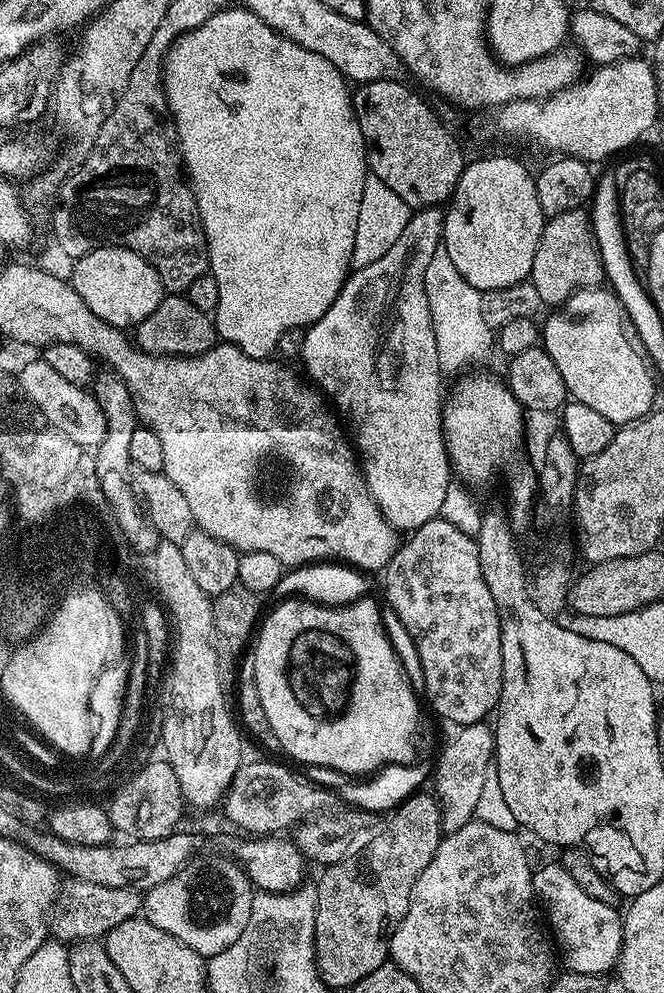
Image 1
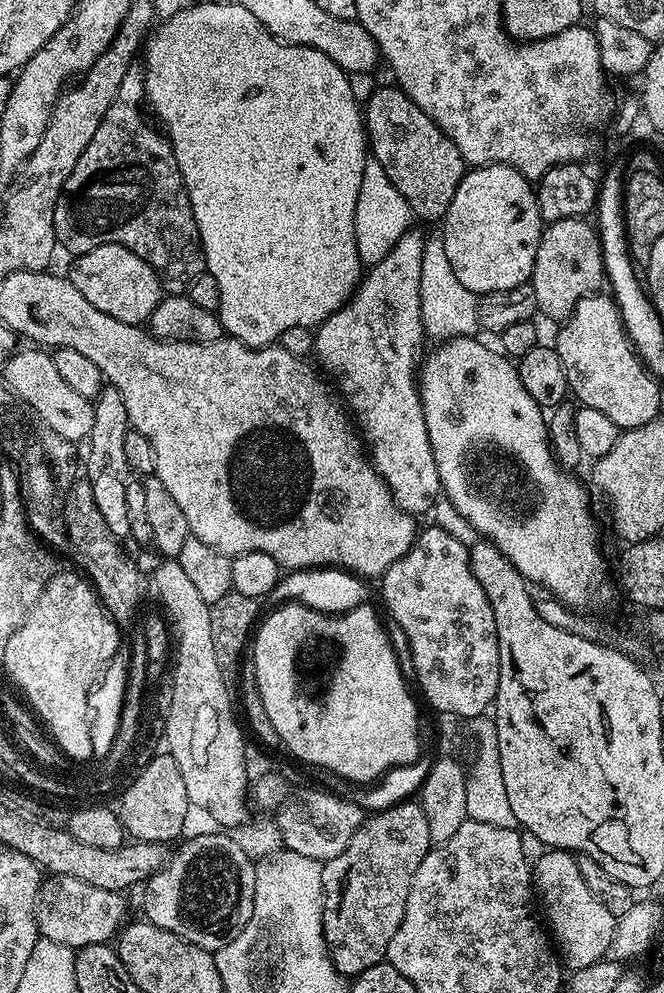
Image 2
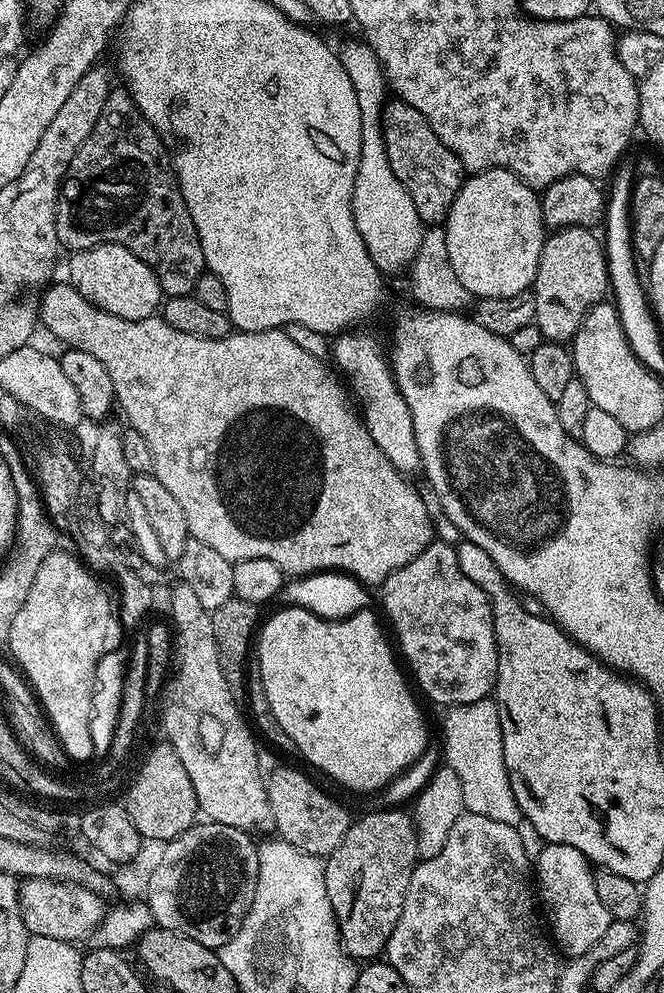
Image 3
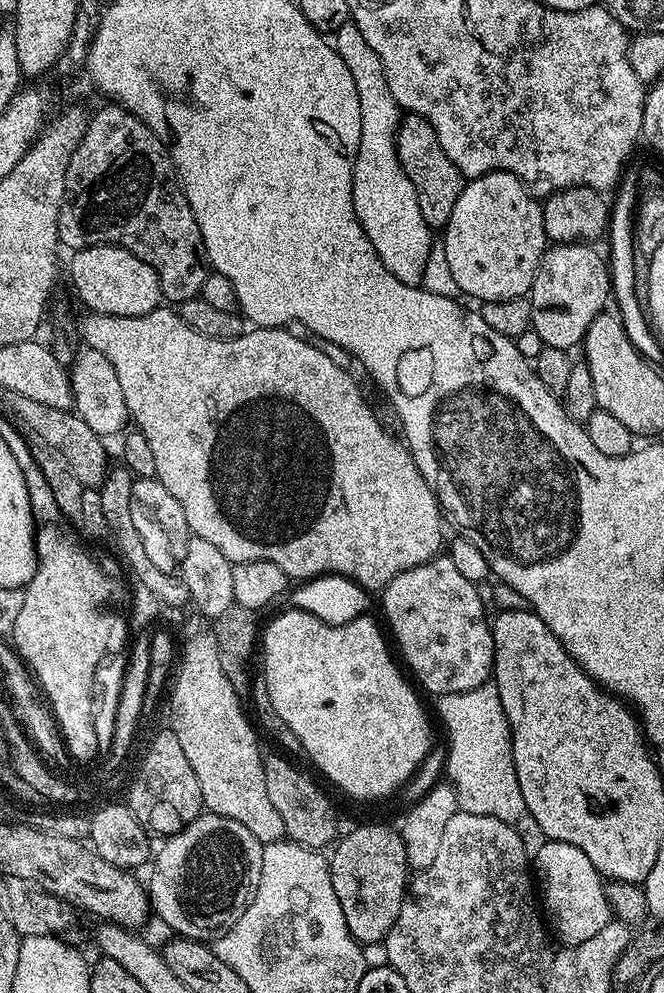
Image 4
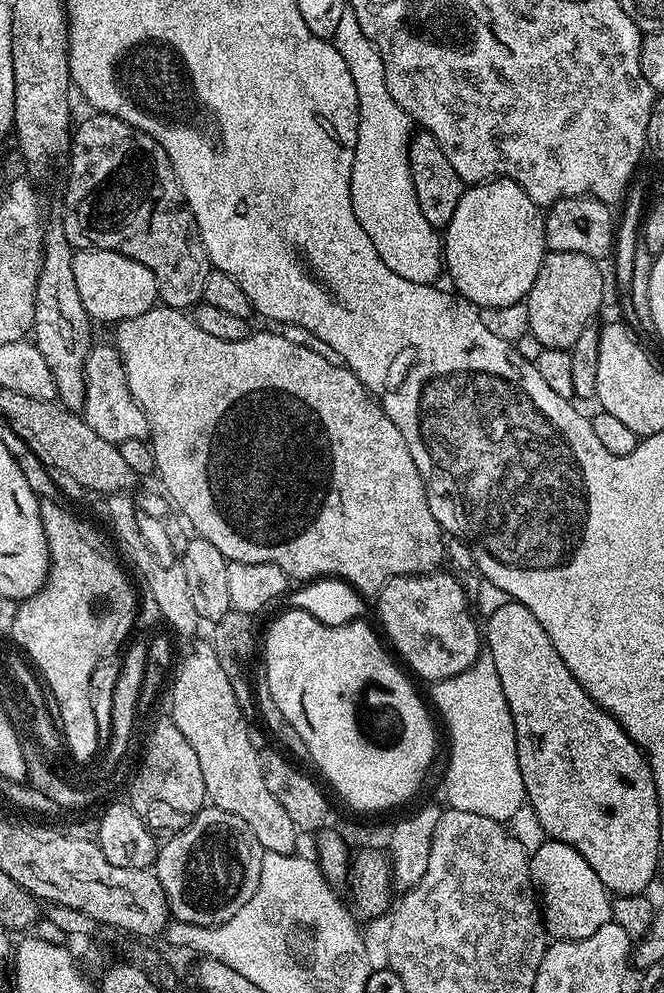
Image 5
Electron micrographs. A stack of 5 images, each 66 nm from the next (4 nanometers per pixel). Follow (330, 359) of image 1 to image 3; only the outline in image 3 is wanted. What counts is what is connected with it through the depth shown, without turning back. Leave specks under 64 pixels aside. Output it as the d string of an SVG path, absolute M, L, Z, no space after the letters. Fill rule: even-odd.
M349 330L341 332L331 341L330 356L336 359L335 367L339 375L346 381L364 424L370 430L370 436L382 454L390 458L390 462L405 474L419 473L422 468L418 442L414 434L414 422L410 418L410 406L400 393L396 377L392 374L389 353L380 345L376 336L371 336L364 330ZM340 367L340 368L339 368ZM348 379L348 380L347 380Z

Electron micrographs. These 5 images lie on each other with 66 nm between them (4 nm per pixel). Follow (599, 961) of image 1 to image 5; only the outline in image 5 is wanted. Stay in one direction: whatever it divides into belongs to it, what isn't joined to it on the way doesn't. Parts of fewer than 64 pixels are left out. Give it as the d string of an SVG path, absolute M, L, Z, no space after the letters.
M545 839L528 861L533 885L538 893L544 927L556 940L590 938L594 930L602 930L612 920L612 902L608 887L594 874L594 866L561 840Z

